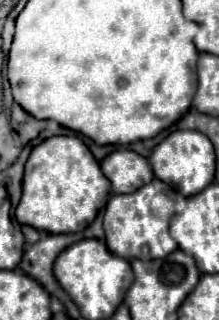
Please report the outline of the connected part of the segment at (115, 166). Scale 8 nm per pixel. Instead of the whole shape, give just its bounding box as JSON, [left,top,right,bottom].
[100,149,154,193]

